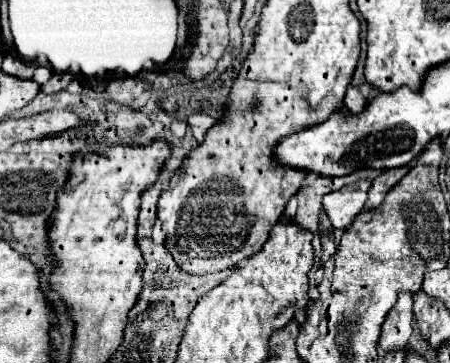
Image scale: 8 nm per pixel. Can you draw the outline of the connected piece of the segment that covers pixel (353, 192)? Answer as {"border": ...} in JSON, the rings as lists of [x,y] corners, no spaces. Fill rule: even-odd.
{"border":[[[361,180],[343,186],[341,190],[331,192],[323,198],[323,208],[335,228],[345,230],[353,222],[353,218],[363,210],[369,186],[371,186],[369,180]]]}

